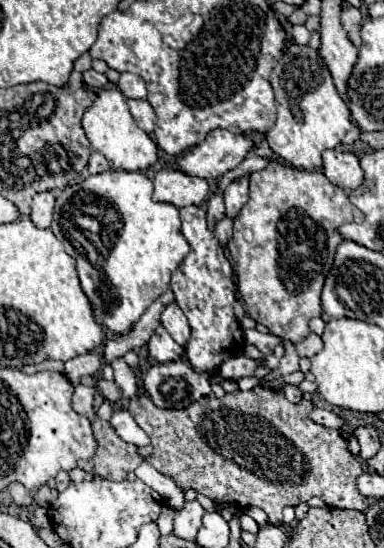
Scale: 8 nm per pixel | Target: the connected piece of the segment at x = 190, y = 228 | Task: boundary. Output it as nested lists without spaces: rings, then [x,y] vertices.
[[[184,206],[180,208],[180,218],[182,234],[190,244],[190,254],[172,272],[170,290],[174,292],[174,302],[182,308],[192,328],[192,338],[184,346],[190,366],[200,374],[214,374],[222,362],[236,354],[242,354],[246,344],[242,326],[232,310],[236,298],[234,270],[224,254],[222,244],[206,226],[204,206]]]

